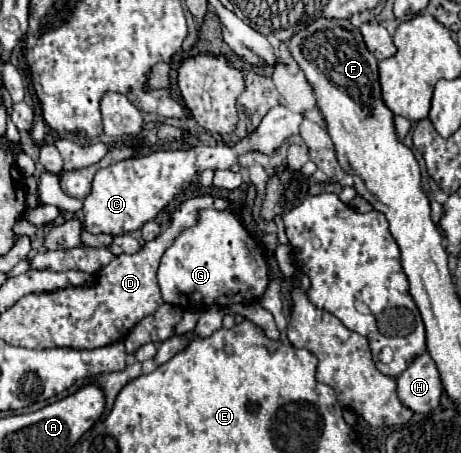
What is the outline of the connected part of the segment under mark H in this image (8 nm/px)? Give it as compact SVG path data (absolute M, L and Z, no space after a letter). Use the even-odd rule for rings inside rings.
M424 353L398 377L398 399L414 413L430 413L440 405L440 397L442 383L436 363Z

